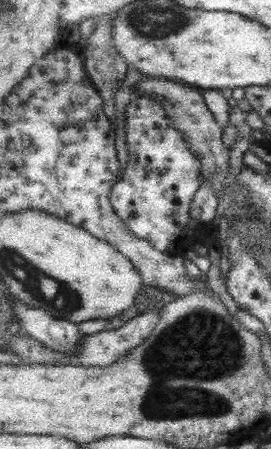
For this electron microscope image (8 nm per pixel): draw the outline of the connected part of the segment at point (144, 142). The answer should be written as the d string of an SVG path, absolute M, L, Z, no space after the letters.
M133 95L126 106L124 131L127 149L129 150L129 160L121 179L117 180L115 186L113 186L111 199L117 214L127 223L131 232L149 240L157 250L171 256L182 255L187 249L206 247L214 241L217 230L211 228L210 224L199 223L199 220L195 220L191 216L193 197L204 182L203 168L201 168L203 162L197 156L197 152L193 152L192 145L185 138L185 132L182 132L173 124L173 118L169 116L169 112L165 110L164 105L149 97Z

